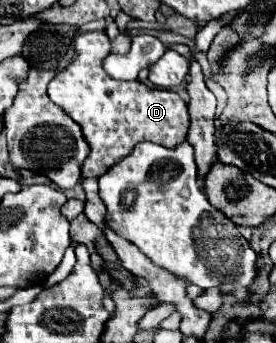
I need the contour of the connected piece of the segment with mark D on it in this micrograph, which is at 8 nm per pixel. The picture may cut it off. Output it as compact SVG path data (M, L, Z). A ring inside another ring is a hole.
M83 32L73 40L73 46L75 52L71 62L67 64L65 70L55 74L55 78L47 86L47 94L59 108L63 108L63 112L71 112L71 118L81 126L85 140L91 144L91 154L81 166L81 178L103 176L113 164L129 156L129 152L133 152L133 148L139 142L155 142L165 148L177 148L179 144L185 142L189 130L189 114L187 114L187 104L181 100L177 92L149 88L139 80L137 82L113 80L103 70L103 58L111 54L111 42L105 32Z

